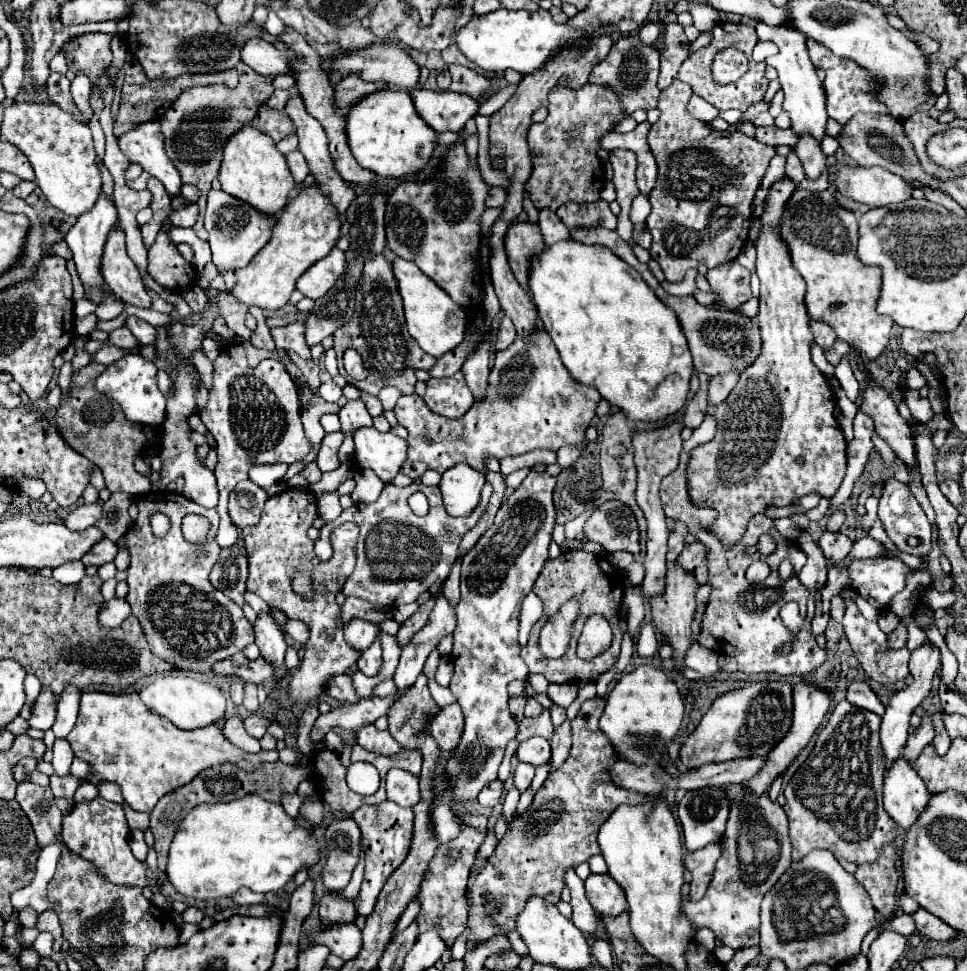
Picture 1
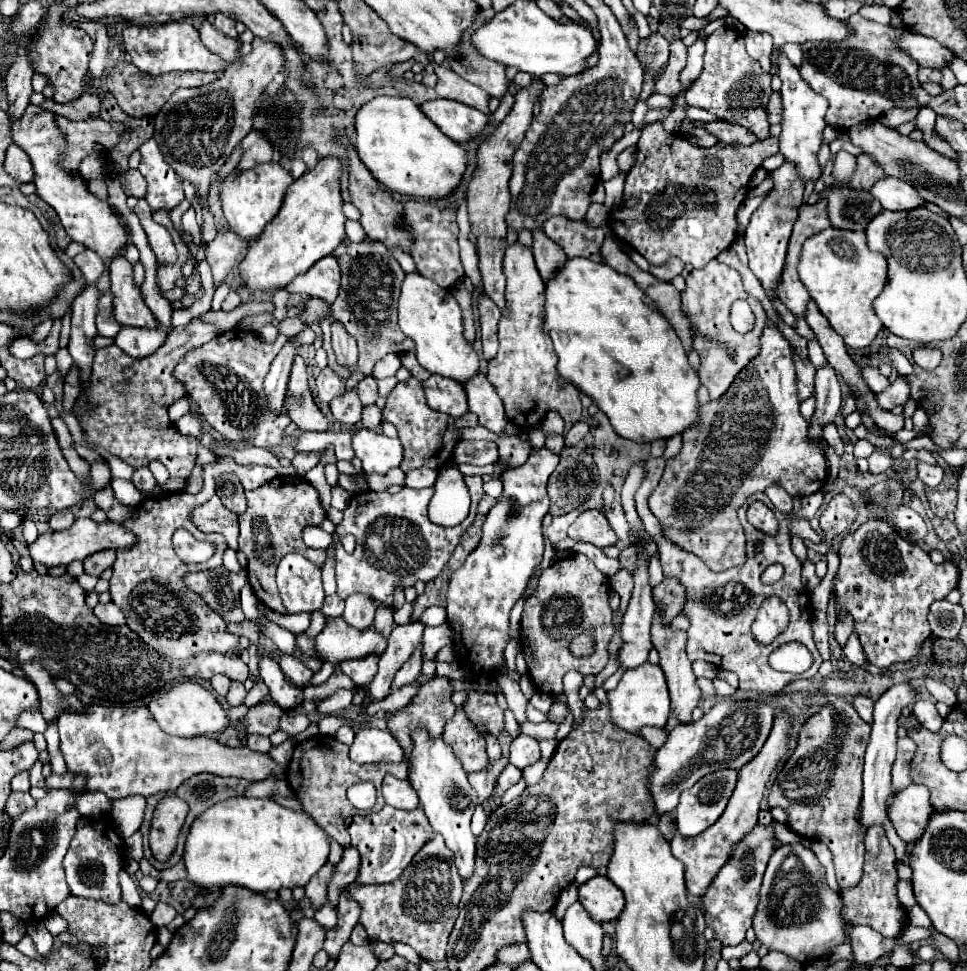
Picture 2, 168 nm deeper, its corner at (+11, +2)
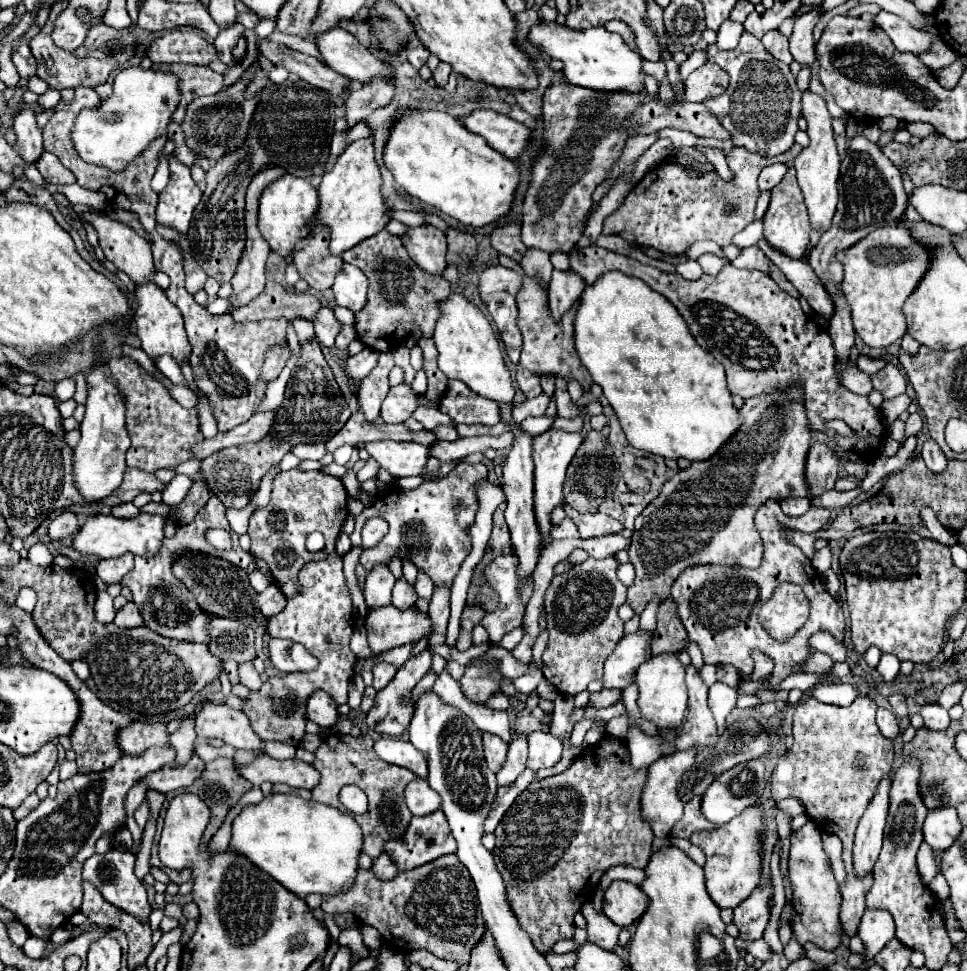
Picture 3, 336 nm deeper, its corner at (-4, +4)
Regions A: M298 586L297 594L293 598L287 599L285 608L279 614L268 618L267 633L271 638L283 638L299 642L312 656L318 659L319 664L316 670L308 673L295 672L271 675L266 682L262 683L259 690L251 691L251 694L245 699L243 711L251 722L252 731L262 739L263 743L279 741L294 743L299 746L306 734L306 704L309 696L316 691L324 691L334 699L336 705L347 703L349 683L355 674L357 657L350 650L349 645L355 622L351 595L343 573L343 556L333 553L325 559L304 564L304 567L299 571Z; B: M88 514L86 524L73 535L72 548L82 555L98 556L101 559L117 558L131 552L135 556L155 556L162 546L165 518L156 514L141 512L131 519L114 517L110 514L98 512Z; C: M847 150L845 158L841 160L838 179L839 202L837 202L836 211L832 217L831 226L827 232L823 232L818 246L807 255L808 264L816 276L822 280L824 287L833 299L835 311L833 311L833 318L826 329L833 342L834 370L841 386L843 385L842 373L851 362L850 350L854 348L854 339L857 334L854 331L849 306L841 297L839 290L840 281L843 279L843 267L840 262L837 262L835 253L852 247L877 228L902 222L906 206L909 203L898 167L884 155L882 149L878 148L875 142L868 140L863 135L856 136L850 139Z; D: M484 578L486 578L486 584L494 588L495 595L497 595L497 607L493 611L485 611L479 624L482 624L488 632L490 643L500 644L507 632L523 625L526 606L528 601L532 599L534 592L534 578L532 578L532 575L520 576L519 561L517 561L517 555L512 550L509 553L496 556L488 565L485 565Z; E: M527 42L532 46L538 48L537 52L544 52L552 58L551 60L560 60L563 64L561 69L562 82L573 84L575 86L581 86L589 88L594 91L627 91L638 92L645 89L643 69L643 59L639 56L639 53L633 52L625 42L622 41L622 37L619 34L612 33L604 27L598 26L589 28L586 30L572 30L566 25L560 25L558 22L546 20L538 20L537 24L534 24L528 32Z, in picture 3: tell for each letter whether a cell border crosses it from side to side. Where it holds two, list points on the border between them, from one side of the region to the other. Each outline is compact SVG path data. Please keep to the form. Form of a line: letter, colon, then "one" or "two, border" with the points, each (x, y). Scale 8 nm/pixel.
A: one
B: one
C: one
D: one
E: one

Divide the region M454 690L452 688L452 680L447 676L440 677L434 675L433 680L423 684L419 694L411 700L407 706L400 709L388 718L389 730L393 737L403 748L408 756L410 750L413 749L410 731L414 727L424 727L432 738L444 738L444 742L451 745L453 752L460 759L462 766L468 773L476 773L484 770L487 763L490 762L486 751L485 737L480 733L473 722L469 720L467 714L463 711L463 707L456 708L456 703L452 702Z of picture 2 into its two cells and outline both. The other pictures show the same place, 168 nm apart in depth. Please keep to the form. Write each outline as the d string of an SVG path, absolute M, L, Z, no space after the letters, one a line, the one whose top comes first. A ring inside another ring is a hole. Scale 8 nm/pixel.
M434 675L433 680L423 684L420 688L419 694L411 700L407 706L400 709L388 718L389 730L392 732L393 737L403 748L403 751L408 756L410 750L413 749L413 742L411 741L410 731L414 727L424 727L432 738L442 737L442 732L447 725L447 721L453 718L456 713L456 703L452 702L454 690L452 688L452 680L447 676L440 677Z
M463 707L456 708L453 718L447 721L442 738L444 738L444 742L451 745L457 759L460 759L468 773L484 770L487 763L490 762L486 751L485 737L469 720Z

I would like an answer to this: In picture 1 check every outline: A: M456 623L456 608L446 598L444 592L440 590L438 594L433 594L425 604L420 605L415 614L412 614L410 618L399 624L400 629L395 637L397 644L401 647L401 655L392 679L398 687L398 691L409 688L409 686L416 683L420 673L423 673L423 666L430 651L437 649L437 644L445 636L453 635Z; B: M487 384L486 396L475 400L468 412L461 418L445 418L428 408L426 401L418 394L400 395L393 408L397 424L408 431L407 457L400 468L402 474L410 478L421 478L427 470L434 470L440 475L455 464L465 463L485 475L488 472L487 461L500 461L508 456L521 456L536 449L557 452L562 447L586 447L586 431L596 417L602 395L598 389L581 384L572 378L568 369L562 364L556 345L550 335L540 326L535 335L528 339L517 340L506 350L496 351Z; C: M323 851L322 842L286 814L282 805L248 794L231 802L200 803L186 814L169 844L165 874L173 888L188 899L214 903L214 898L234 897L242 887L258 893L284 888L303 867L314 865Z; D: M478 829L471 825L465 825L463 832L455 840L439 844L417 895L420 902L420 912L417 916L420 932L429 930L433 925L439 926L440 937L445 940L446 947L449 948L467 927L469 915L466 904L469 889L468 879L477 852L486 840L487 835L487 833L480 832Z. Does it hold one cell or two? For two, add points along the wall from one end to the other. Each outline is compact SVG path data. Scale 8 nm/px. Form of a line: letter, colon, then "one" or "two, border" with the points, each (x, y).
A: two, border (437, 594), (424, 625), (401, 647)
B: one
C: one
D: one

